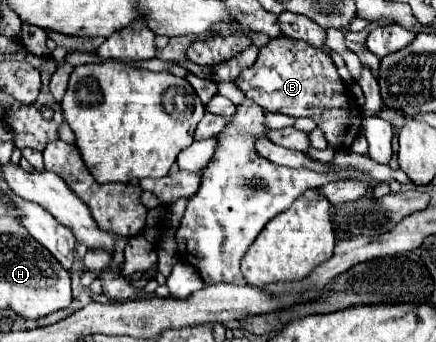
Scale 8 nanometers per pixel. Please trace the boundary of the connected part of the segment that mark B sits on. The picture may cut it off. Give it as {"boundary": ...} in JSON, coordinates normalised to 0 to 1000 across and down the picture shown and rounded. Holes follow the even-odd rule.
{"boundary":[[[656,108],[619,114],[615,132],[596,137],[587,184],[560,202],[537,243],[606,325],[720,348],[729,377],[743,383],[752,430],[766,430],[771,442],[798,442],[826,389],[821,307],[812,301],[812,289],[803,295],[794,249],[780,231],[757,161],[697,120]],[[812,354],[817,395],[807,395]]]}

